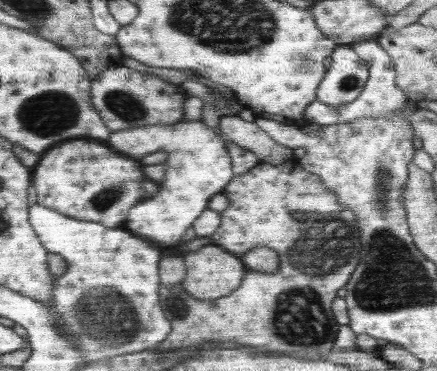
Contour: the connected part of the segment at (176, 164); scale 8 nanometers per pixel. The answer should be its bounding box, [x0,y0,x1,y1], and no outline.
[106,120,232,251]

